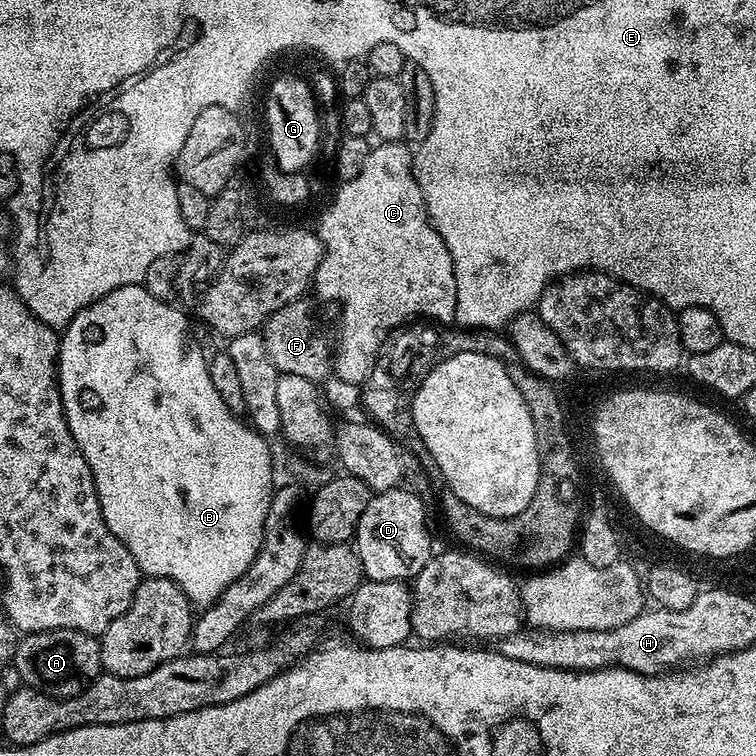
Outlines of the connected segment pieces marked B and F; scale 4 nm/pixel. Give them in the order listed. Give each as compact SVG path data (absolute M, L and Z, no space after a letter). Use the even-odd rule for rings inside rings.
M143 283L127 284L118 290L114 290L110 294L106 294L101 300L95 300L89 308L83 308L83 310L69 322L67 328L63 329L62 335L60 336L58 379L60 381L60 401L64 403L64 413L68 419L70 430L74 434L74 438L78 442L78 446L82 450L82 454L86 458L86 462L92 471L92 477L96 483L98 502L102 510L102 518L106 522L106 526L110 526L110 530L119 538L122 542L122 546L126 546L126 550L130 550L134 562L138 565L141 573L143 573L145 577L155 578L157 580L173 580L174 583L187 594L189 602L197 609L203 610L209 608L210 605L224 593L226 586L233 584L234 581L247 570L250 566L250 562L254 562L254 558L258 554L260 544L264 540L264 527L266 526L266 518L272 506L272 497L274 495L274 483L272 484L272 452L268 449L269 441L261 436L255 428L245 423L237 413L230 411L226 406L226 402L222 402L222 397L219 396L218 390L214 390L214 382L210 382L210 374L208 373L206 352L203 352L203 350L196 345L195 338L191 336L192 328L188 325L187 318L175 308L176 306L175 303L154 298L154 294L150 294L144 289Z
M301 298L274 310L262 325L262 335L266 354L270 354L270 362L274 362L279 373L289 372L299 377L322 382L334 368L334 348L324 337L322 329L316 325L312 317L312 304L308 298Z

